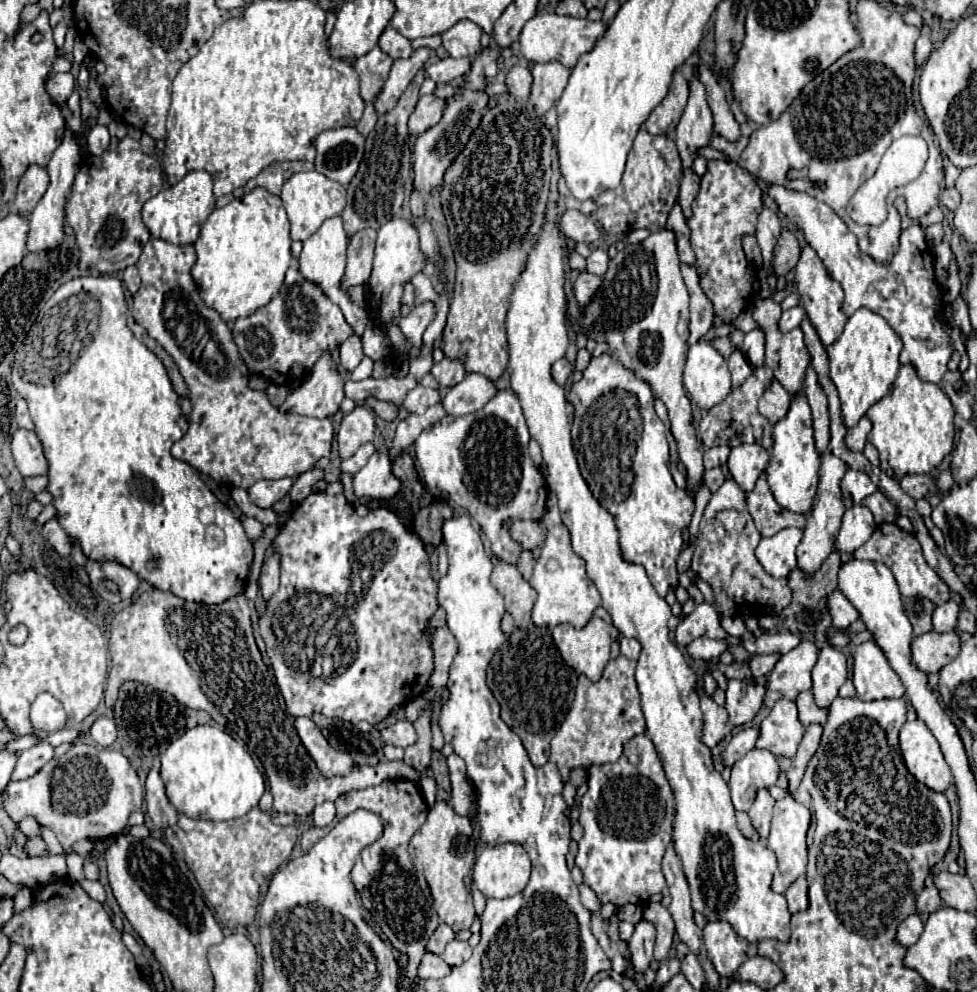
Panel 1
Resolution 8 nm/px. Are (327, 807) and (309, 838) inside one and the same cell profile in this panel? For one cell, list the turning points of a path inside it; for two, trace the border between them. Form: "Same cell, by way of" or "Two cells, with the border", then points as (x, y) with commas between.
Two cells, with the border (311, 825), (314, 827), (329, 826), (333, 822), (333, 820), (335, 820), (335, 817), (338, 815)

